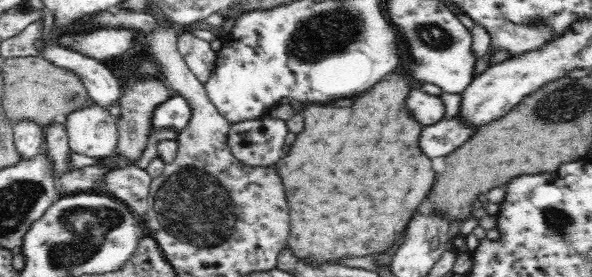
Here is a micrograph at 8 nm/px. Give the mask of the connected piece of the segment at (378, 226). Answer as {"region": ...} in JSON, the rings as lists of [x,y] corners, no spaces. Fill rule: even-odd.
{"region":[[[399,68],[359,95],[349,109],[308,103],[302,111],[305,131],[297,135],[289,155],[283,154],[276,165],[287,187],[291,207],[291,239],[287,246],[295,257],[309,255],[315,259],[335,259],[345,255],[369,255],[387,250],[404,234],[415,213],[424,205],[437,176],[431,157],[421,149],[423,124],[407,107],[410,93],[421,85],[404,68]]]}

